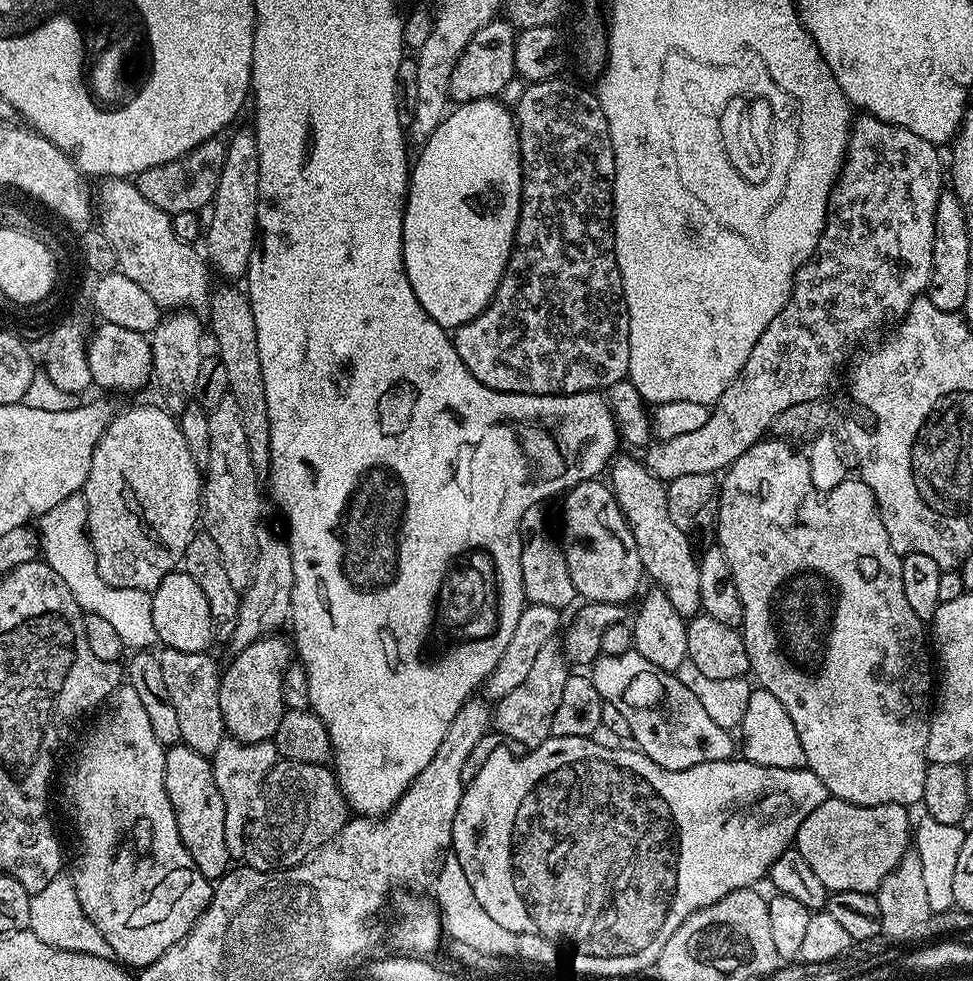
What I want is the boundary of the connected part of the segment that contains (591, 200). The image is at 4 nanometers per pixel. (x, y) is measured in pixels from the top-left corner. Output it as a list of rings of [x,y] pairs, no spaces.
[[[565,78],[538,80],[527,85],[525,93],[514,107],[516,133],[520,139],[520,165],[522,166],[522,202],[520,217],[516,227],[516,242],[508,259],[506,270],[500,279],[500,285],[492,300],[470,322],[455,329],[452,345],[458,350],[458,358],[466,362],[466,370],[490,386],[490,390],[499,392],[517,392],[531,396],[565,396],[579,392],[606,390],[614,382],[625,379],[630,366],[630,318],[626,298],[622,290],[622,278],[616,265],[613,240],[612,187],[614,186],[614,150],[610,142],[610,130],[606,114],[600,105],[600,97],[595,91],[587,92]]]

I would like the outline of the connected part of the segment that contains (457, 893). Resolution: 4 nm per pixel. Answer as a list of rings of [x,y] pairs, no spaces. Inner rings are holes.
[[[451,852],[445,853],[434,877],[432,891],[436,894],[438,906],[436,906],[445,933],[448,933],[458,942],[463,949],[471,952],[478,952],[486,956],[500,958],[505,955],[509,931],[506,927],[500,926],[486,910],[479,905],[478,898],[475,897],[470,887],[470,882],[466,879],[466,874],[462,871],[462,866],[458,863],[458,858]]]

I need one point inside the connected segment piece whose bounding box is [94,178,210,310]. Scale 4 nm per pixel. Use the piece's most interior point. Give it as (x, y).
(147, 251)

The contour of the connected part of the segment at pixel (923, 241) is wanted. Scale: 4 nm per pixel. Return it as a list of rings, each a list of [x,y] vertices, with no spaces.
[[[860,114],[852,121],[852,131],[848,138],[848,151],[844,158],[844,167],[840,169],[840,175],[836,178],[836,185],[832,187],[832,193],[828,199],[828,223],[824,225],[824,235],[821,236],[818,246],[814,250],[812,258],[808,260],[796,271],[796,277],[792,280],[792,292],[788,295],[788,300],[782,306],[782,310],[762,330],[762,338],[754,342],[754,350],[750,350],[750,358],[746,358],[746,366],[730,382],[720,399],[716,401],[714,407],[709,411],[706,426],[701,426],[699,430],[694,430],[690,434],[678,434],[678,438],[670,438],[653,443],[647,449],[646,463],[648,469],[662,481],[682,478],[682,474],[720,474],[732,465],[742,454],[750,450],[759,440],[765,439],[769,435],[774,418],[782,414],[782,410],[790,410],[790,406],[798,406],[798,402],[810,402],[819,400],[825,394],[824,387],[836,376],[836,368],[844,364],[844,359],[848,356],[848,343],[856,344],[863,336],[871,334],[875,328],[880,328],[892,315],[896,318],[903,317],[908,307],[915,302],[921,294],[927,293],[930,274],[932,273],[932,251],[934,250],[934,214],[938,206],[938,198],[946,184],[946,168],[940,165],[940,156],[937,145],[926,142],[918,134],[906,130],[897,124],[888,124],[885,120],[879,120],[876,116]]]

